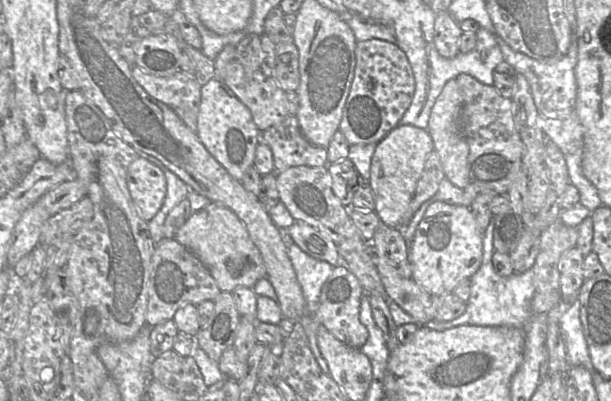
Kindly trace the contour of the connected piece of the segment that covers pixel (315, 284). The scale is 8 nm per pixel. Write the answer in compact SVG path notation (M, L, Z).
M295 243L287 247L287 252L301 286L309 317L314 317L322 286L330 277L334 266L306 254Z

